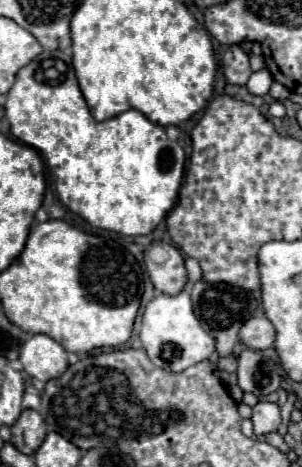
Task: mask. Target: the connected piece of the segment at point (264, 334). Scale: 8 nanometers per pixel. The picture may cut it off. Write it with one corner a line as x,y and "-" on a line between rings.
254,316
250,318
240,332
240,340
254,350
268,350
274,346
276,330
272,322
266,316

